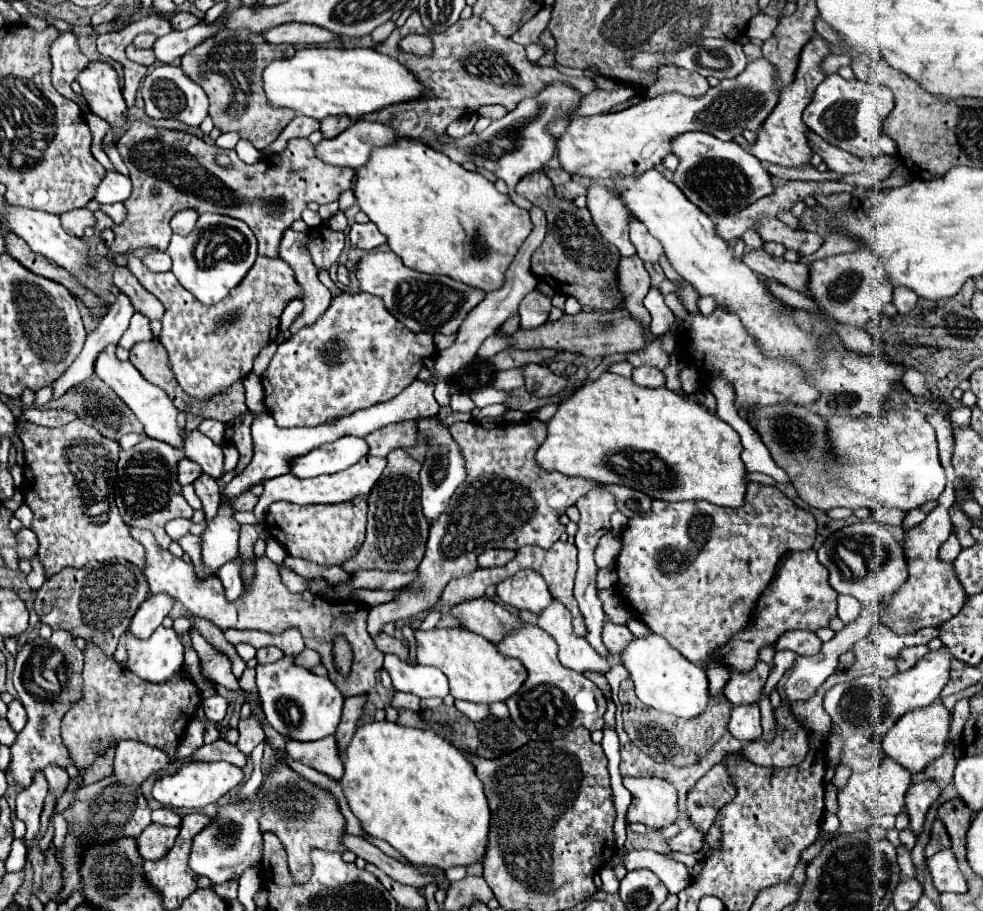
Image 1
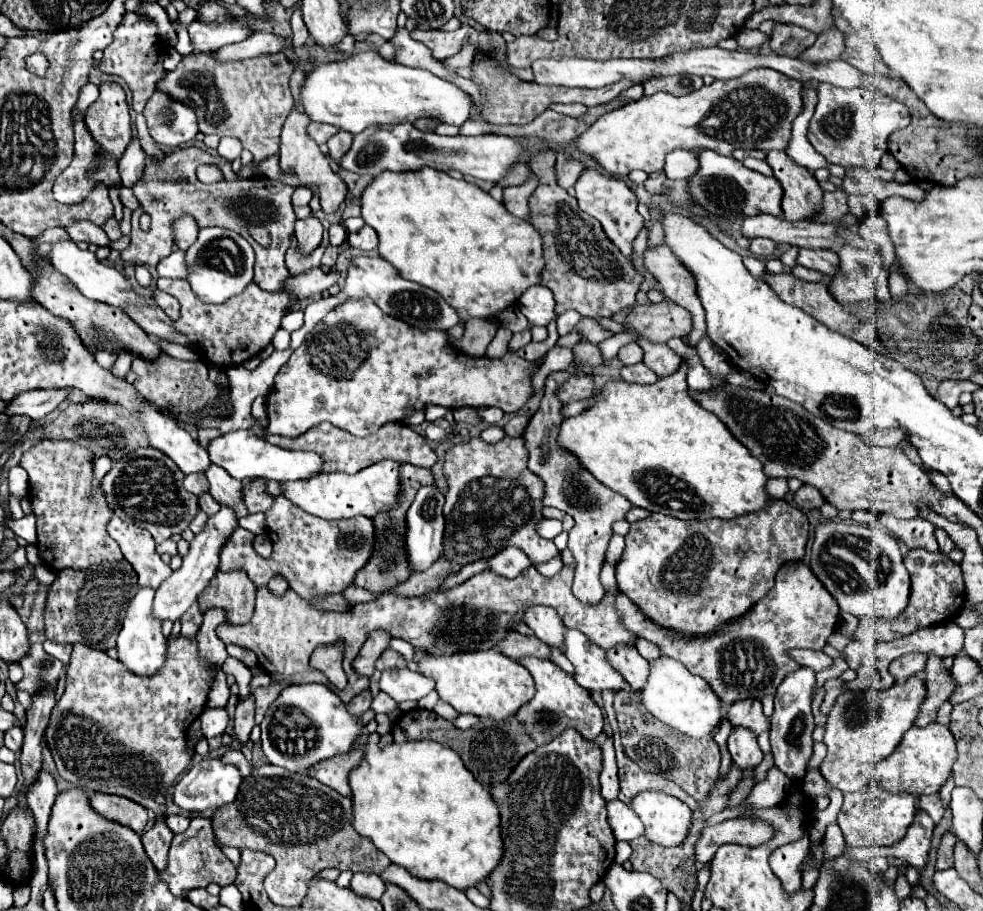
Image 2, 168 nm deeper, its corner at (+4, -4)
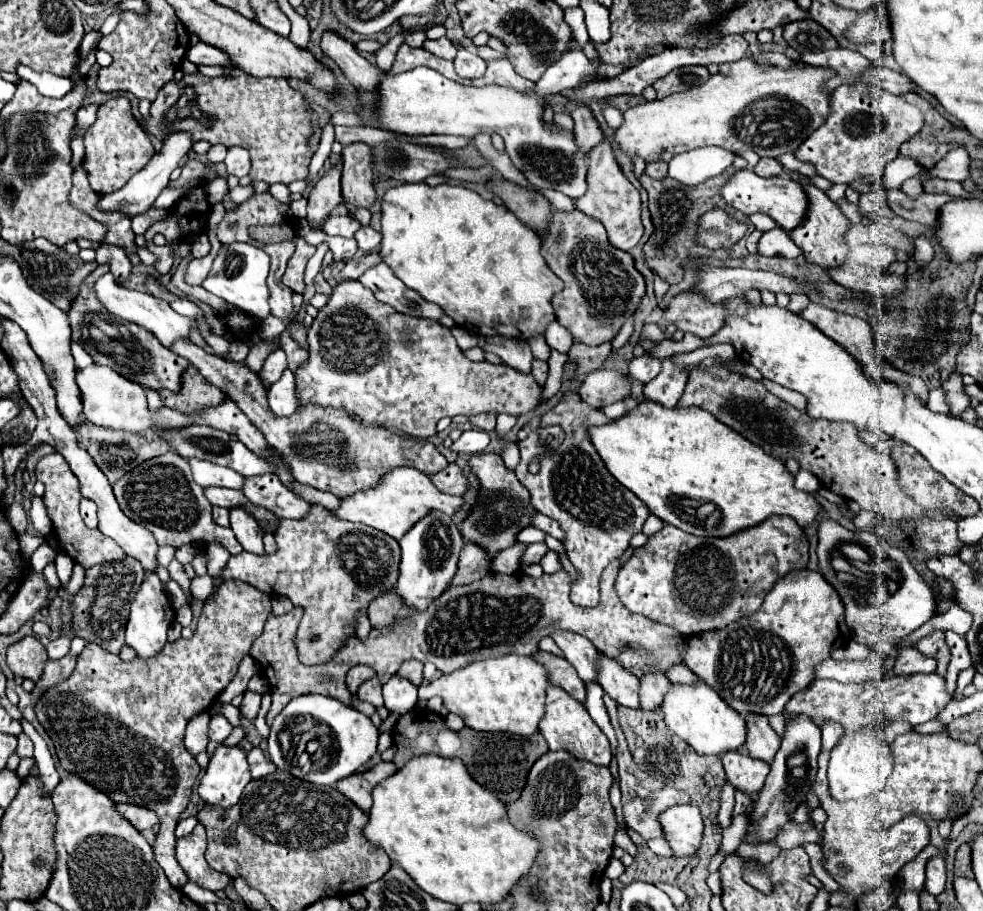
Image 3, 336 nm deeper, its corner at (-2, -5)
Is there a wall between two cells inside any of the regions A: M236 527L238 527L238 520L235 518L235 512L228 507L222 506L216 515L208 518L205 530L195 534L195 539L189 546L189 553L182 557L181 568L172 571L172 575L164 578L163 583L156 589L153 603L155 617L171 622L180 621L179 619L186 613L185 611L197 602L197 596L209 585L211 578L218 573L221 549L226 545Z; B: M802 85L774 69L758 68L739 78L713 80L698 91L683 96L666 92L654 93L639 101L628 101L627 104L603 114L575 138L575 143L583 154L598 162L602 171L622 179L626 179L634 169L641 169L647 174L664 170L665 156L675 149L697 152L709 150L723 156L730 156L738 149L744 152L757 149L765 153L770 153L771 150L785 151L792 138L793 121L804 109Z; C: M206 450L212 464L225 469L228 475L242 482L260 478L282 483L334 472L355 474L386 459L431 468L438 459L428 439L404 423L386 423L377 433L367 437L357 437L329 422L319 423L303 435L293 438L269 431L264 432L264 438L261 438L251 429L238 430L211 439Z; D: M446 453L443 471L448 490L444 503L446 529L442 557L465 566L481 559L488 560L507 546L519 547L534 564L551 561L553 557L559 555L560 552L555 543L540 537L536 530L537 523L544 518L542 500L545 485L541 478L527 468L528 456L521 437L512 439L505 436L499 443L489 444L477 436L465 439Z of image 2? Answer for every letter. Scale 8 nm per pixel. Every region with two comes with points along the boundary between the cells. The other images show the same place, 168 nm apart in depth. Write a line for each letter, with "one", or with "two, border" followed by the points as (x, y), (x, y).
A: one
B: one
C: two, border (263, 438), (285, 449), (314, 452), (322, 460), (318, 473)
D: one

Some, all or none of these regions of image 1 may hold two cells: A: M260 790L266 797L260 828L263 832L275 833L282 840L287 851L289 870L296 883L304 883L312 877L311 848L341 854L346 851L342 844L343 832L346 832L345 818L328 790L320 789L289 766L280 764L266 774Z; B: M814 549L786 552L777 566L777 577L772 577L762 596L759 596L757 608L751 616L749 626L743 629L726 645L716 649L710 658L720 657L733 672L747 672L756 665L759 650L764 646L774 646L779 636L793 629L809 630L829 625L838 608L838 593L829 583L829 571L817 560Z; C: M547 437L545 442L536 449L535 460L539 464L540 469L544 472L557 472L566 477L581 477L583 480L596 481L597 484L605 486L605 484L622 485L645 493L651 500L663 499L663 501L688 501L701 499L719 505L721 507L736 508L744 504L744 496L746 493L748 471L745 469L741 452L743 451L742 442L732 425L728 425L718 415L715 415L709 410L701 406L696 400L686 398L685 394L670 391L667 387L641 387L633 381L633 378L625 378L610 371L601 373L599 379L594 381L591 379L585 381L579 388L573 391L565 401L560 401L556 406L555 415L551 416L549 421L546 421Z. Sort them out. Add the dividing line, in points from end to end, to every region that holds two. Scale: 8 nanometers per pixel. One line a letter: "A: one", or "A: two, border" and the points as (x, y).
A: one
B: one
C: one

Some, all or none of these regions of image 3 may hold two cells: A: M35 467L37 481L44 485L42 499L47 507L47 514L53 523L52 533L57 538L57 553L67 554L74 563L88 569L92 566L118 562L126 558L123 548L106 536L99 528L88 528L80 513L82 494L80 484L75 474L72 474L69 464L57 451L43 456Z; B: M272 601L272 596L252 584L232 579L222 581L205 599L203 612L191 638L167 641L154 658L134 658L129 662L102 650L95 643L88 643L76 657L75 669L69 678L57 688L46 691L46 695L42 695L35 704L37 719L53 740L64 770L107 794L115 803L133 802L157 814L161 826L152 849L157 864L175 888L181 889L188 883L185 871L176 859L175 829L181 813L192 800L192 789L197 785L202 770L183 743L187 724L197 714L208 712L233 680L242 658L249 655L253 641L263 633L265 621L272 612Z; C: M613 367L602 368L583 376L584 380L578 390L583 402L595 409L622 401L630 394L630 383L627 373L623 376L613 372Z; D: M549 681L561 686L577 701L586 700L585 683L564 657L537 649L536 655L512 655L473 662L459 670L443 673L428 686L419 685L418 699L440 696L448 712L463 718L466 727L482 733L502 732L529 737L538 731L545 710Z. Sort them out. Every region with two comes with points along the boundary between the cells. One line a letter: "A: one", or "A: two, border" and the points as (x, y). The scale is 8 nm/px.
A: one
B: one
C: one
D: two, border (532, 657), (544, 667), (549, 680)

